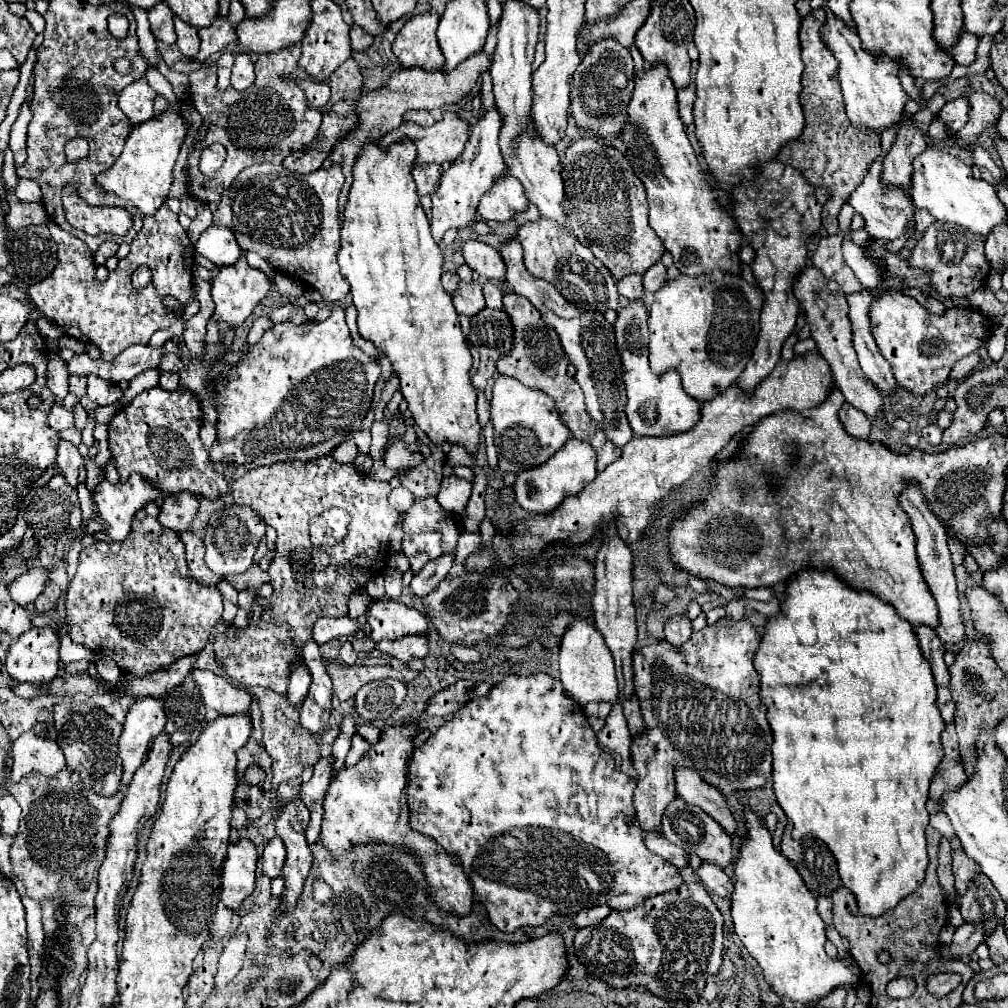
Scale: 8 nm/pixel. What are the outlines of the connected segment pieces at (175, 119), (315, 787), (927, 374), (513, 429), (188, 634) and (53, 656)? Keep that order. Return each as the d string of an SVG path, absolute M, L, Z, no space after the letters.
M173 111L155 115L153 119L133 127L131 135L125 141L123 153L117 157L113 167L109 167L107 171L95 177L95 183L105 193L113 193L123 201L133 203L143 215L153 215L167 199L167 193L173 181L171 171L177 161L179 147L185 139L187 127L189 127L187 121Z
M321 757L315 763L313 777L301 785L301 801L311 811L311 821L307 827L307 843L313 845L319 841L319 827L323 817L323 797L327 793L327 787L333 779L333 757Z
M891 291L877 297L871 305L869 317L877 347L889 361L897 383L915 395L927 395L933 387L945 383L951 367L961 357L987 347L987 341L993 335L993 329L989 327L993 321L979 309L953 307L943 315L933 315L901 291Z
M501 375L493 385L491 399L491 423L495 427L493 439L499 455L499 471L503 473L521 473L545 463L563 443L571 437L569 429L561 423L555 409L555 401L541 393L521 385L517 379Z
M151 501L135 513L133 529L125 541L95 541L91 547L83 549L79 555L77 575L71 579L65 599L65 621L73 643L107 655L117 661L123 673L135 677L155 673L185 655L201 651L223 613L223 595L217 587L199 585L189 577L185 547L177 533L161 529L157 513L159 507Z
M51 627L25 631L7 653L7 671L15 681L45 685L57 677L59 637Z

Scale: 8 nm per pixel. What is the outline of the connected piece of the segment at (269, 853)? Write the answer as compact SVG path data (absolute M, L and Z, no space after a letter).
M273 837L261 855L261 867L263 873L269 877L279 877L281 869L283 869L283 861L285 861L285 847L283 841L279 837Z

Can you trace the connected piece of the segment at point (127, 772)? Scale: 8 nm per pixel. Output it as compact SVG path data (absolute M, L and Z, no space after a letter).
M137 699L127 713L123 733L119 737L119 757L123 761L123 779L121 787L129 785L137 767L147 757L147 751L153 745L153 739L165 727L165 711L161 699Z

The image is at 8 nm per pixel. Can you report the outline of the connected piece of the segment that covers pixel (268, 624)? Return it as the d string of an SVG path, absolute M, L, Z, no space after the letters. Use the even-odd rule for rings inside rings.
M331 455L317 457L313 461L277 461L273 465L257 467L243 477L235 479L231 483L231 495L233 501L251 505L263 521L277 531L277 555L269 567L273 595L269 599L255 597L249 623L243 629L237 629L229 625L223 633L215 635L213 649L215 659L223 665L225 675L241 685L259 685L265 689L271 689L275 693L285 695L287 685L291 679L291 669L297 659L301 659L301 651L307 641L313 639L313 625L321 617L343 617L347 615L347 601L351 591L357 591L367 585L373 571L381 571L387 565L387 553L389 553L389 533L395 529L395 521L399 513L389 505L387 497L391 493L389 483L371 481L365 475L357 473L353 465L341 465L335 459L329 459ZM329 507L341 507L351 513L349 531L343 537L341 543L333 547L315 547L309 541L309 519L317 517L321 511Z

